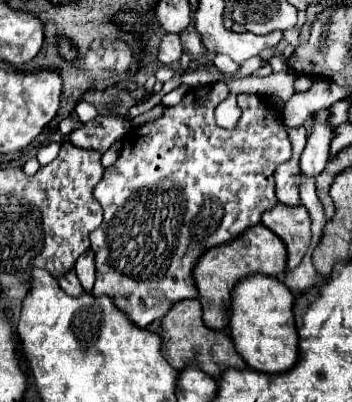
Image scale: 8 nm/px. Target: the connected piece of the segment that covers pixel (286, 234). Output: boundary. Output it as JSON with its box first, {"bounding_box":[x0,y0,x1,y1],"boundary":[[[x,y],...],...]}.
{"bounding_box":[261,203,311,269],"boundary":[[[277,203],[271,211],[265,211],[261,215],[261,223],[265,223],[265,227],[281,237],[287,247],[287,269],[295,269],[311,243],[309,213],[301,205],[287,207]]]}

